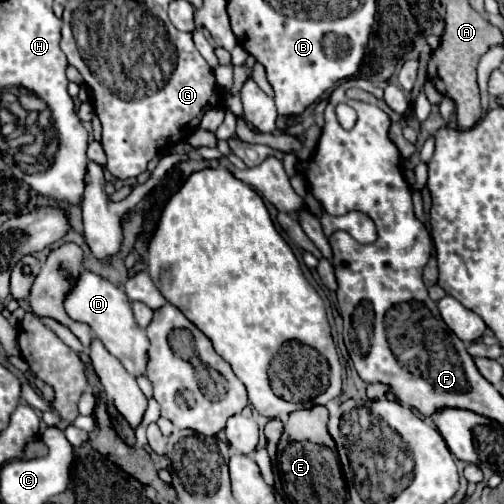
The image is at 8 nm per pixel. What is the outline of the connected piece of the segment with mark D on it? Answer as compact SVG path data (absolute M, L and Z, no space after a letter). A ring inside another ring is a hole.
M84 270L76 282L76 288L66 296L64 308L72 320L86 322L96 334L96 338L102 340L106 350L112 356L116 356L132 376L146 374L146 358L148 358L150 342L146 338L146 332L140 330L140 326L136 324L130 308L130 300L120 286L100 278L98 274Z

